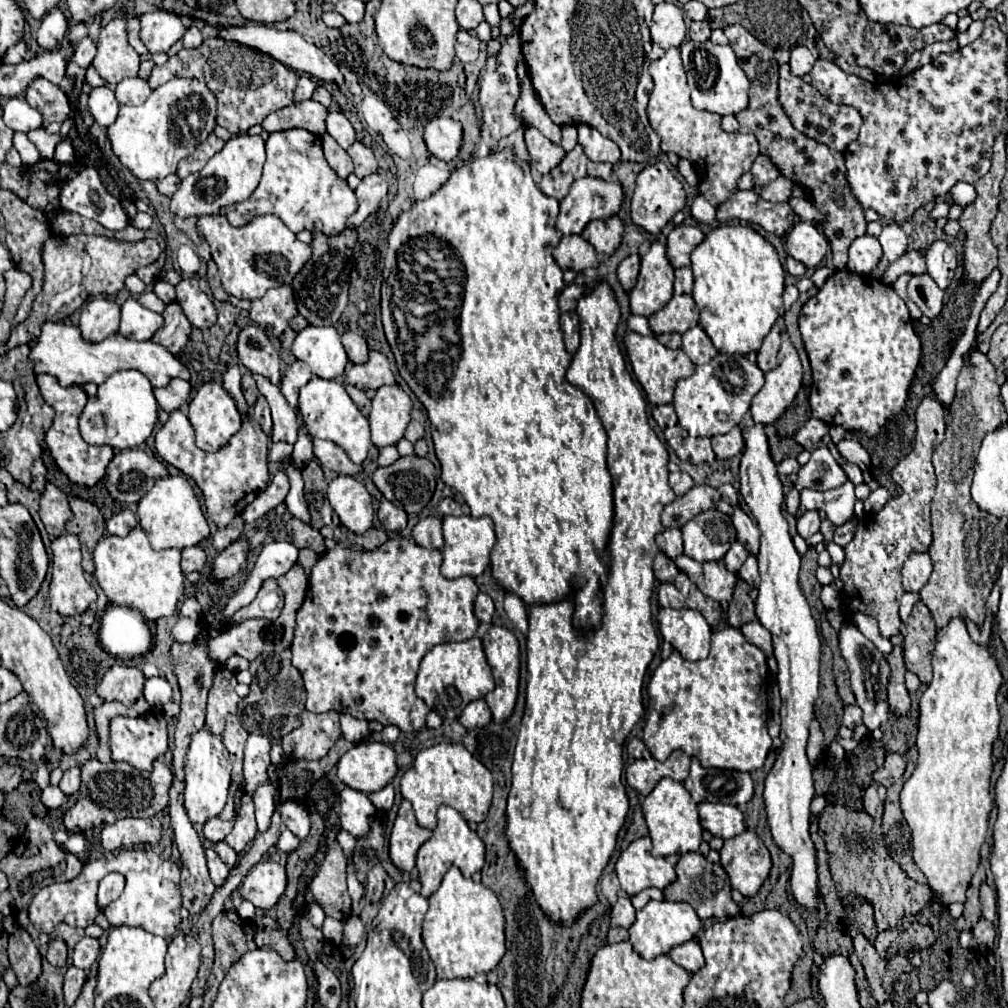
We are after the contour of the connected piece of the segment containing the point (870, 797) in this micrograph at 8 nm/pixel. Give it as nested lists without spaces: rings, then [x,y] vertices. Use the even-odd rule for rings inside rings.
[[[872,783],[872,785],[866,789],[866,793],[864,793],[864,811],[866,811],[868,815],[872,815],[876,823],[880,823],[880,821],[882,821],[882,809],[884,809],[884,805],[882,805],[882,801],[878,799],[876,785]]]

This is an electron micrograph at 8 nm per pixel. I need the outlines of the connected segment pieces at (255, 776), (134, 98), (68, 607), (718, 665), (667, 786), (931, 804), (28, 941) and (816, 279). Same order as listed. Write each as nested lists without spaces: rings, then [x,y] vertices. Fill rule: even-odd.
[[[250,735],[244,749],[244,791],[252,795],[258,785],[268,781],[268,769],[270,765],[270,741],[262,735]]]
[[[128,77],[116,85],[116,99],[120,105],[142,105],[152,91],[140,77]]]
[[[62,535],[52,541],[52,581],[50,581],[50,603],[52,611],[60,615],[82,615],[90,603],[96,601],[94,587],[84,579],[82,573],[82,553],[76,535]]]
[[[726,625],[724,629],[712,633],[710,655],[704,661],[692,663],[682,659],[678,651],[672,651],[672,655],[656,667],[648,683],[648,693],[654,701],[654,709],[650,709],[646,717],[642,739],[650,749],[652,757],[658,761],[666,761],[672,751],[682,749],[690,757],[696,757],[704,767],[736,769],[736,771],[760,769],[772,747],[772,739],[766,729],[768,721],[766,683],[768,683],[768,665],[762,649],[748,643],[740,629]]]
[[[662,779],[652,793],[644,799],[642,811],[646,817],[646,825],[652,839],[652,855],[654,857],[668,857],[668,855],[682,855],[688,851],[698,851],[702,843],[702,827],[698,819],[696,801],[692,801],[690,793],[684,789],[682,783],[672,779]]]
[[[964,619],[950,621],[944,629],[938,629],[938,643],[932,659],[934,679],[920,699],[920,723],[918,723],[918,765],[912,777],[904,783],[900,803],[904,817],[912,829],[912,857],[918,869],[924,873],[934,899],[942,905],[964,903],[966,891],[974,871],[978,869],[980,847],[986,839],[988,815],[992,811],[990,775],[992,775],[992,745],[998,739],[998,703],[996,693],[1002,685],[1002,673],[992,659],[990,651],[974,643],[966,631]]]
[[[16,929],[10,935],[8,943],[8,957],[10,965],[18,977],[18,983],[30,985],[34,983],[42,973],[42,957],[32,941],[32,937],[24,929]]]
[[[823,266],[817,268],[810,279],[812,280],[815,287],[821,288],[826,282],[826,279],[828,279],[833,272],[834,271],[831,268]]]

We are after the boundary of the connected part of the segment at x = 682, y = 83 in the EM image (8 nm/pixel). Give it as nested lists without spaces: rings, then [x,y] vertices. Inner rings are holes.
[[[676,47],[668,49],[664,57],[650,65],[654,79],[654,89],[648,101],[648,119],[652,129],[662,141],[664,153],[676,153],[678,157],[690,159],[703,177],[698,186],[700,195],[704,195],[714,207],[722,205],[732,193],[738,191],[738,179],[750,171],[754,159],[758,157],[758,141],[752,135],[744,133],[726,133],[720,127],[720,115],[698,111],[690,103],[690,87],[686,83],[686,71],[682,67],[680,51]],[[707,180],[711,185],[707,185]]]

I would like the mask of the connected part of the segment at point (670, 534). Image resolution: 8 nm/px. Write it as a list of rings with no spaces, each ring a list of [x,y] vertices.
[[[664,529],[660,535],[656,535],[656,543],[662,549],[662,553],[670,559],[682,555],[682,535],[680,529]]]

